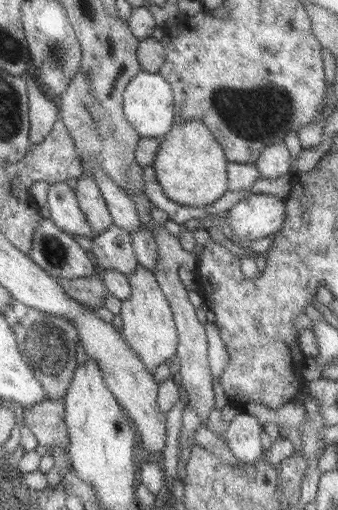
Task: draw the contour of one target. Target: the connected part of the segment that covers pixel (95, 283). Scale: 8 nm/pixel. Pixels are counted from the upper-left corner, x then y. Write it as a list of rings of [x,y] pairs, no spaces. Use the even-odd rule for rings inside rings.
[[[99,275],[76,280],[56,278],[56,281],[68,297],[74,298],[87,309],[96,310],[103,305],[107,290]]]

